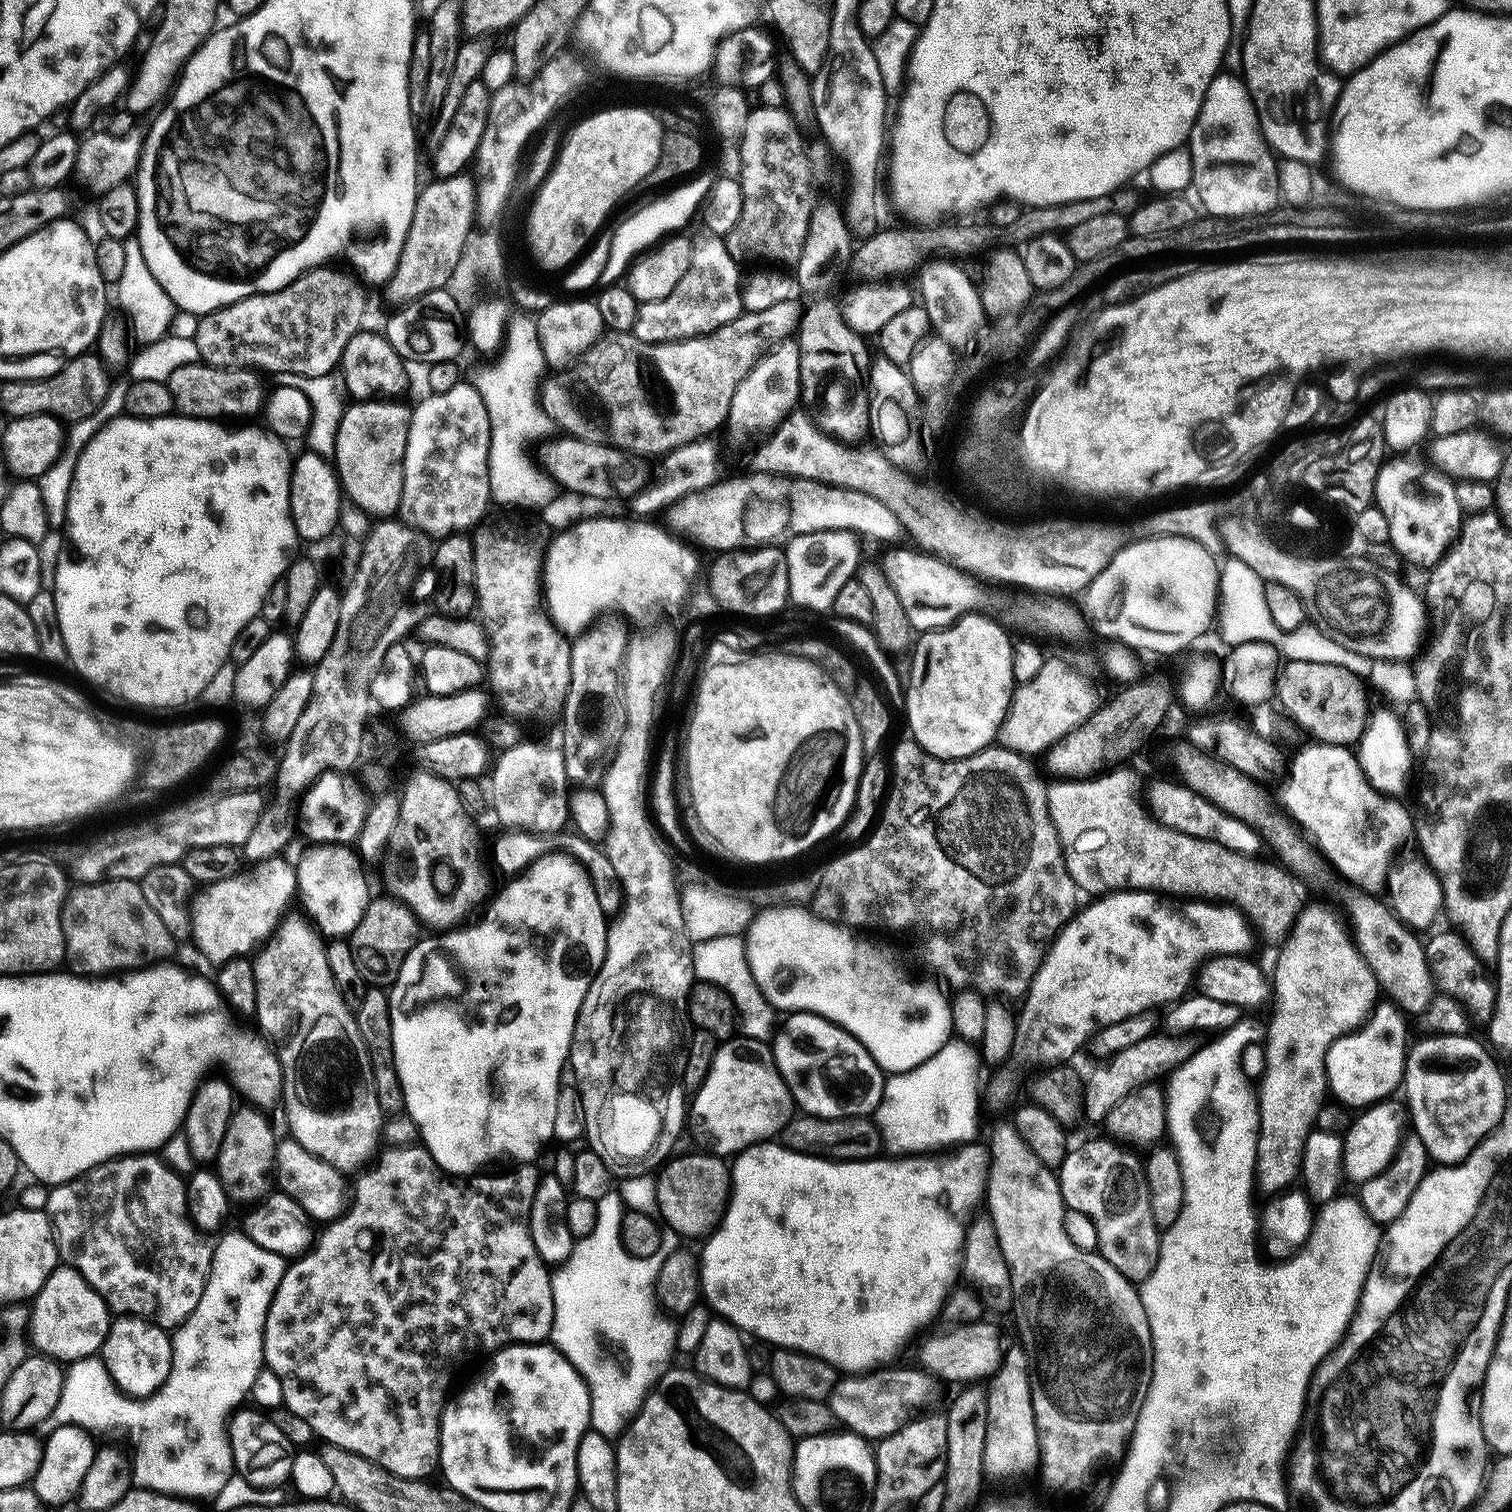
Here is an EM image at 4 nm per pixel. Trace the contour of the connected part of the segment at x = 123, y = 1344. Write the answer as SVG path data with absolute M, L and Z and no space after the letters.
M117 1315L108 1325L108 1333L98 1353L117 1389L129 1398L152 1396L166 1382L172 1365L169 1333L143 1316Z

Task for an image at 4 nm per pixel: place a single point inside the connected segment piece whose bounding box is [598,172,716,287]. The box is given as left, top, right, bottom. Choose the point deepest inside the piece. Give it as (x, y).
(644, 228)

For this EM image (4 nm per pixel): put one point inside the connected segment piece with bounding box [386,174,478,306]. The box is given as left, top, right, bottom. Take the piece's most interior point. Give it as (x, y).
(442, 220)

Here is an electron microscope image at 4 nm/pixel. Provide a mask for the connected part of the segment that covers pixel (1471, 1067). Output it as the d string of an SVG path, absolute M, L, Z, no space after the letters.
M1428 1034L1425 1040L1417 1044L1415 1041L1407 1049L1402 1093L1408 1099L1408 1108L1412 1111L1412 1124L1416 1127L1413 1128L1414 1134L1422 1138L1422 1146L1426 1146L1429 1157L1440 1166L1462 1163L1476 1145L1500 1124L1504 1105L1510 1100L1510 1096L1504 1093L1504 1076L1499 1066L1492 1061L1493 1053L1487 1047L1484 1049L1474 1036Z

